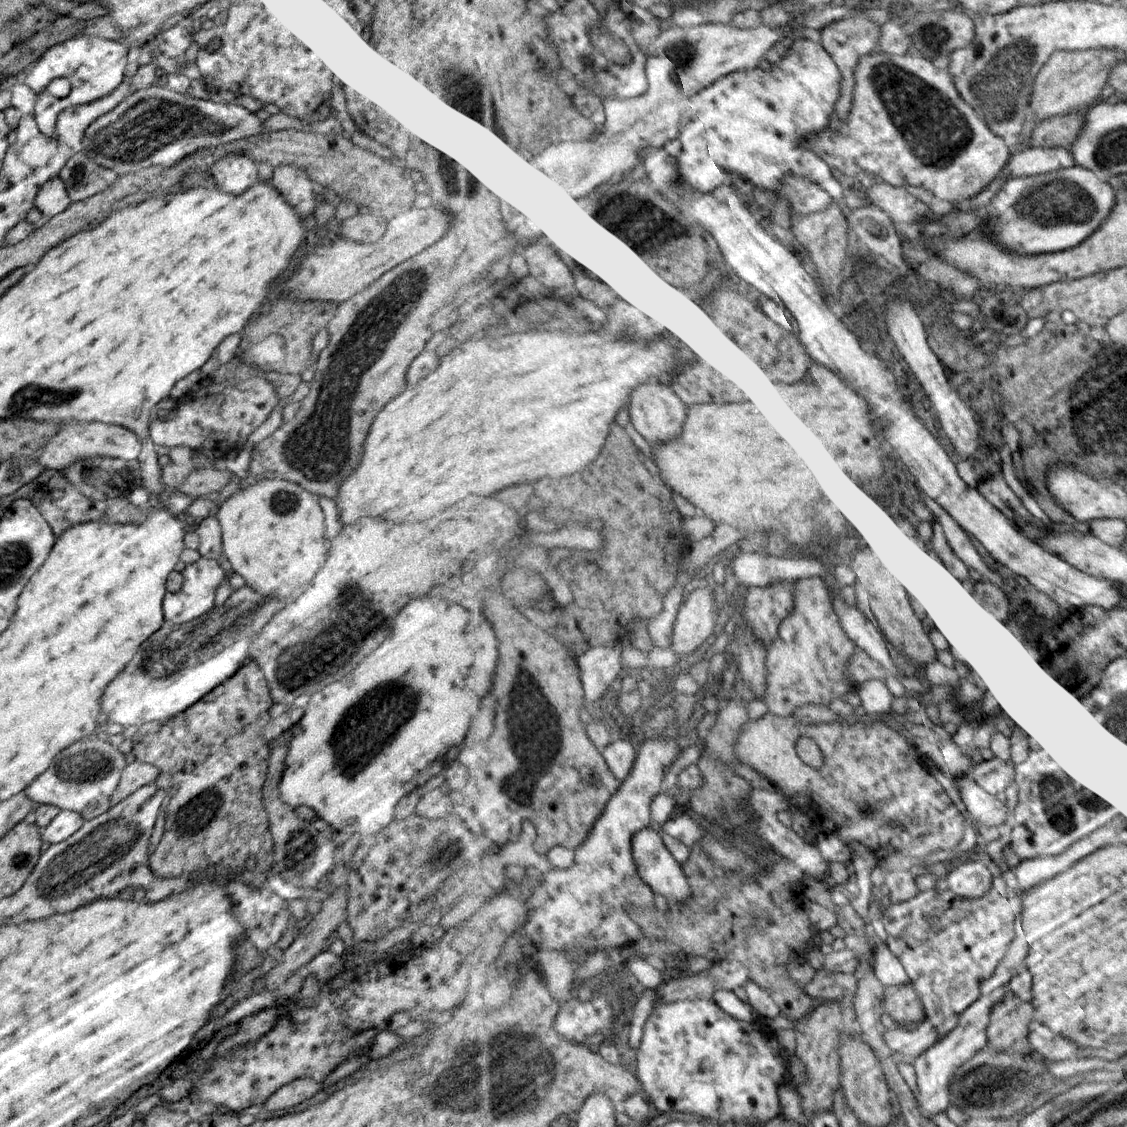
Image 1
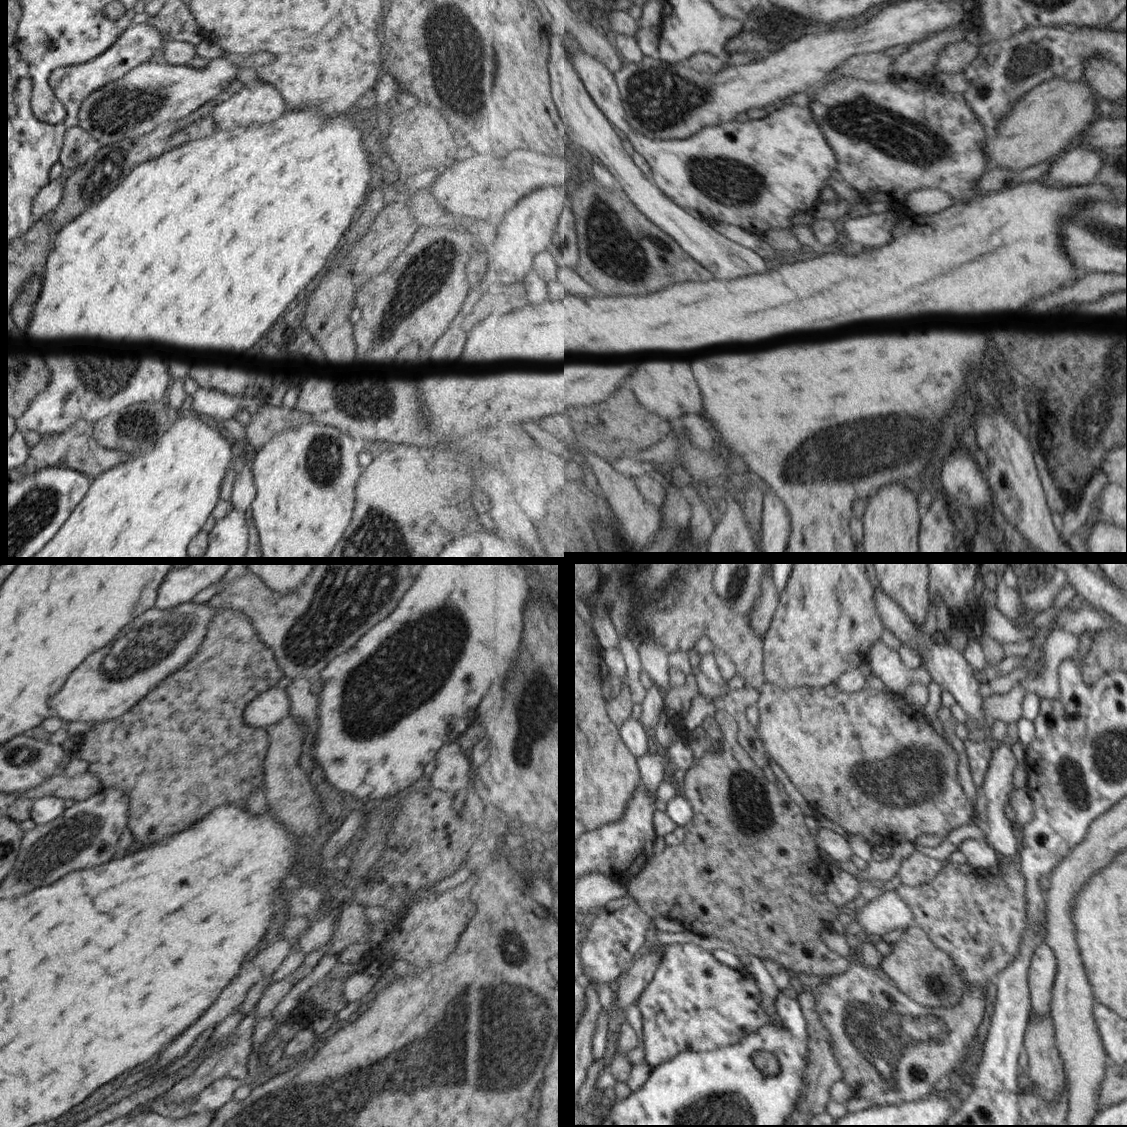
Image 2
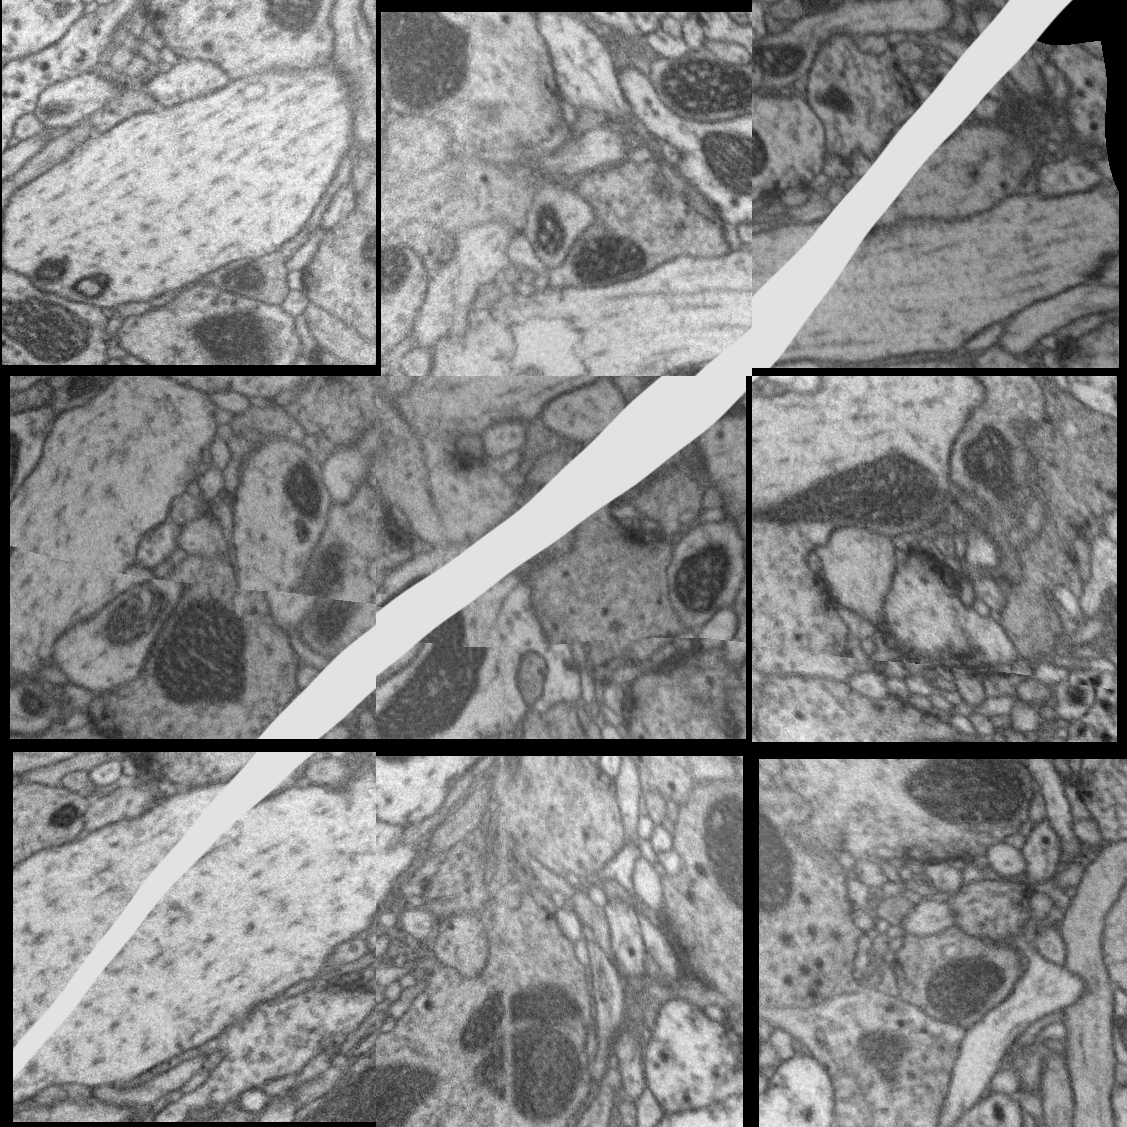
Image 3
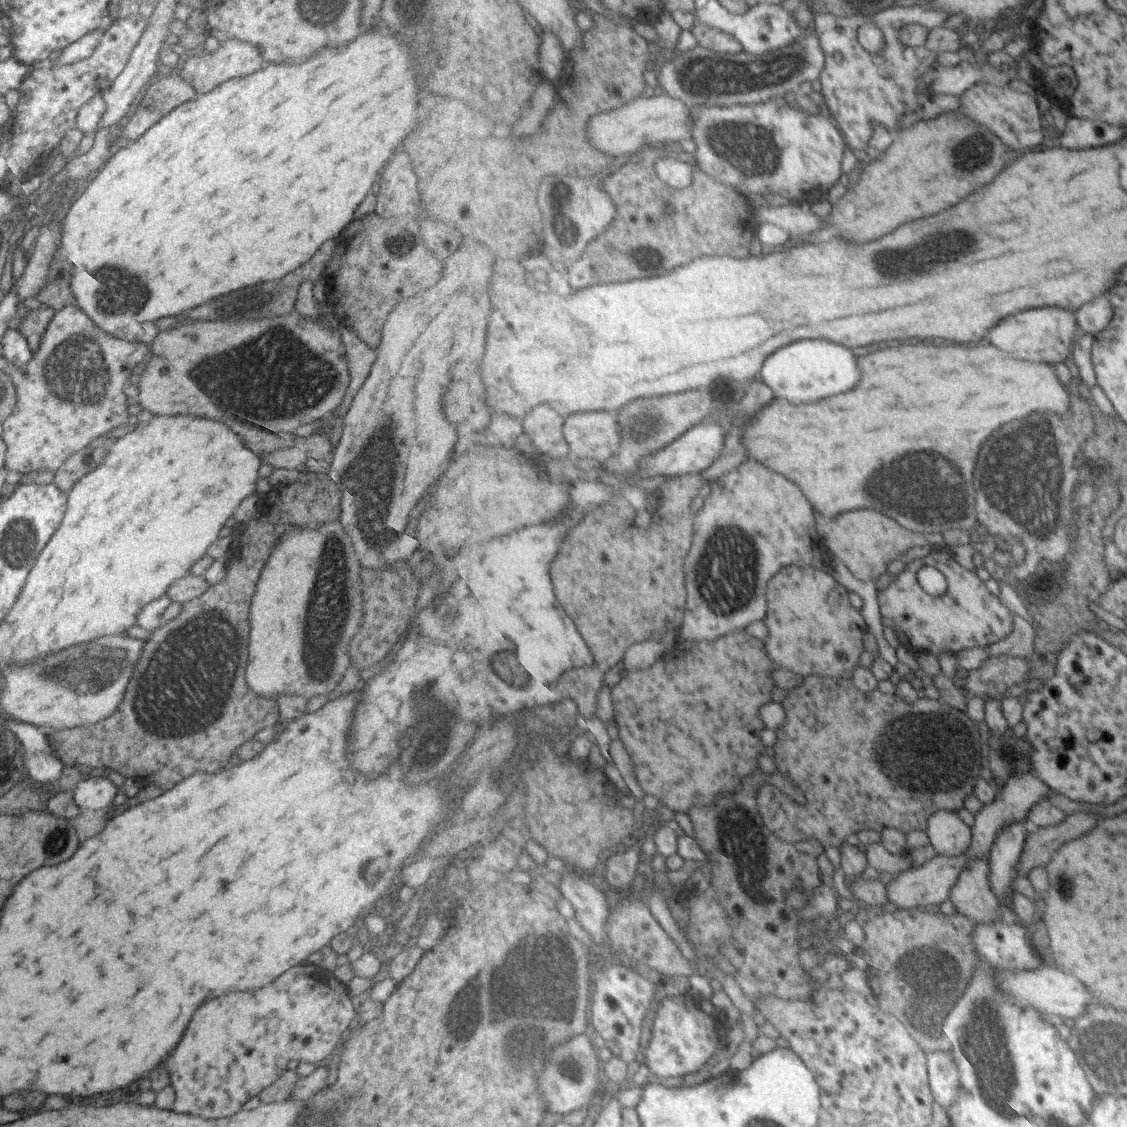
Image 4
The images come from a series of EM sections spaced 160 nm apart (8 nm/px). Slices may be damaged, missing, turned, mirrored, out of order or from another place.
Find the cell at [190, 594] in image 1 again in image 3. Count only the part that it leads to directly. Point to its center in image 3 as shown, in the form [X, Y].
[156, 547]

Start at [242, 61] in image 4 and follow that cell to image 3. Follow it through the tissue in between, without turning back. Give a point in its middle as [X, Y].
[188, 80]

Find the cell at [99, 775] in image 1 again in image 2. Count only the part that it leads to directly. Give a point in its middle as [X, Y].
[24, 763]

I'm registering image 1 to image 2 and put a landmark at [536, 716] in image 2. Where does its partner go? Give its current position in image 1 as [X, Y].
[522, 744]

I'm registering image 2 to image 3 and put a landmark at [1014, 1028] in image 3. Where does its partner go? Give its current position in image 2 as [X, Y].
[1007, 1041]

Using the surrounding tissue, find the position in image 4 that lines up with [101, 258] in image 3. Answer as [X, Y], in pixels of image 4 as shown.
[130, 285]

